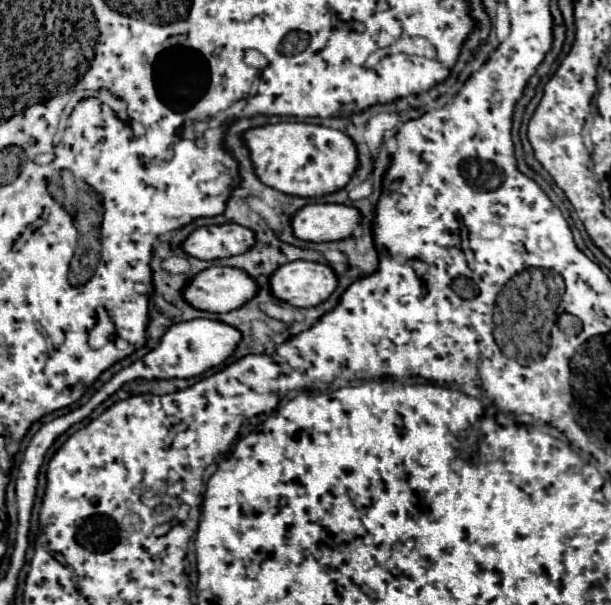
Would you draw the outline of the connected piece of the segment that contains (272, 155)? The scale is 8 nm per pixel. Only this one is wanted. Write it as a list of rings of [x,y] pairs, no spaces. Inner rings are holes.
[[[268,124],[248,130],[244,134],[244,140],[250,148],[256,176],[264,184],[290,196],[312,198],[338,192],[350,182],[354,170],[358,168],[358,150],[354,140],[340,130],[318,124]]]

